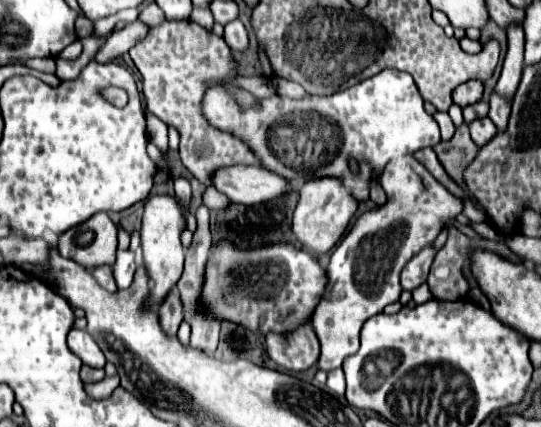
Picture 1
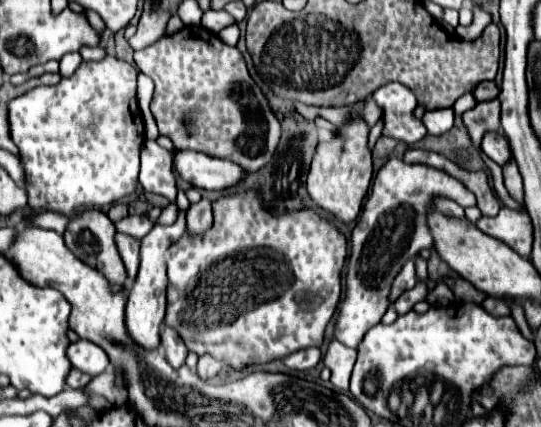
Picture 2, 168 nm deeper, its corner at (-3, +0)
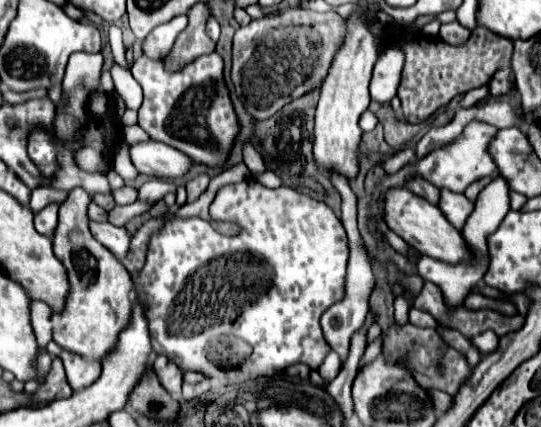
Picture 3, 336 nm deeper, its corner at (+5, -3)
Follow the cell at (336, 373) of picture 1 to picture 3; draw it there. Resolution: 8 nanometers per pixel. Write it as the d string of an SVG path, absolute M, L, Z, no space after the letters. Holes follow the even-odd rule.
M331 350L331 352L327 354L327 358L325 358L325 362L319 366L319 374L321 374L325 380L333 380L333 378L337 376L337 372L339 372L339 366L341 366L339 356Z

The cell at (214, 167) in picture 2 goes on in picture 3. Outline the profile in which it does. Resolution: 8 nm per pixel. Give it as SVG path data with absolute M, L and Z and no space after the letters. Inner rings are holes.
M155 140L129 146L129 156L137 172L153 178L181 178L191 168L189 156L183 156L183 152Z

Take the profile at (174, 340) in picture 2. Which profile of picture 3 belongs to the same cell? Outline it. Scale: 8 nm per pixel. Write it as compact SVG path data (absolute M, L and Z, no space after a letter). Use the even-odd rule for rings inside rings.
M157 356L155 358L155 364L153 364L153 370L161 382L161 386L173 394L173 396L179 396L181 394L181 384L183 384L183 372L177 368L177 364L173 364L169 358L165 356Z

